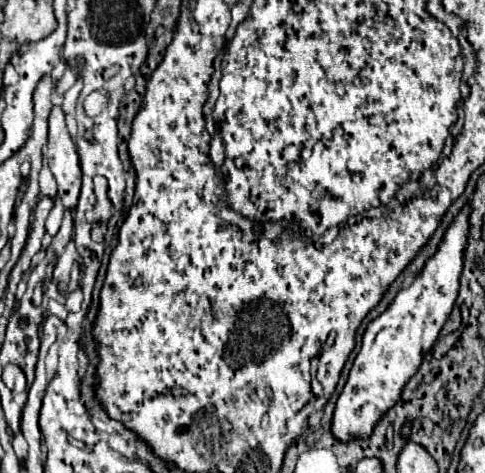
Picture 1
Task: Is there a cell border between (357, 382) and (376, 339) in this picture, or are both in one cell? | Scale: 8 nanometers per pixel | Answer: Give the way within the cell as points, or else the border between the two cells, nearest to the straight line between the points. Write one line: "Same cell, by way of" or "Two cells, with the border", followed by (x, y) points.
Same cell, by way of (374, 364)

